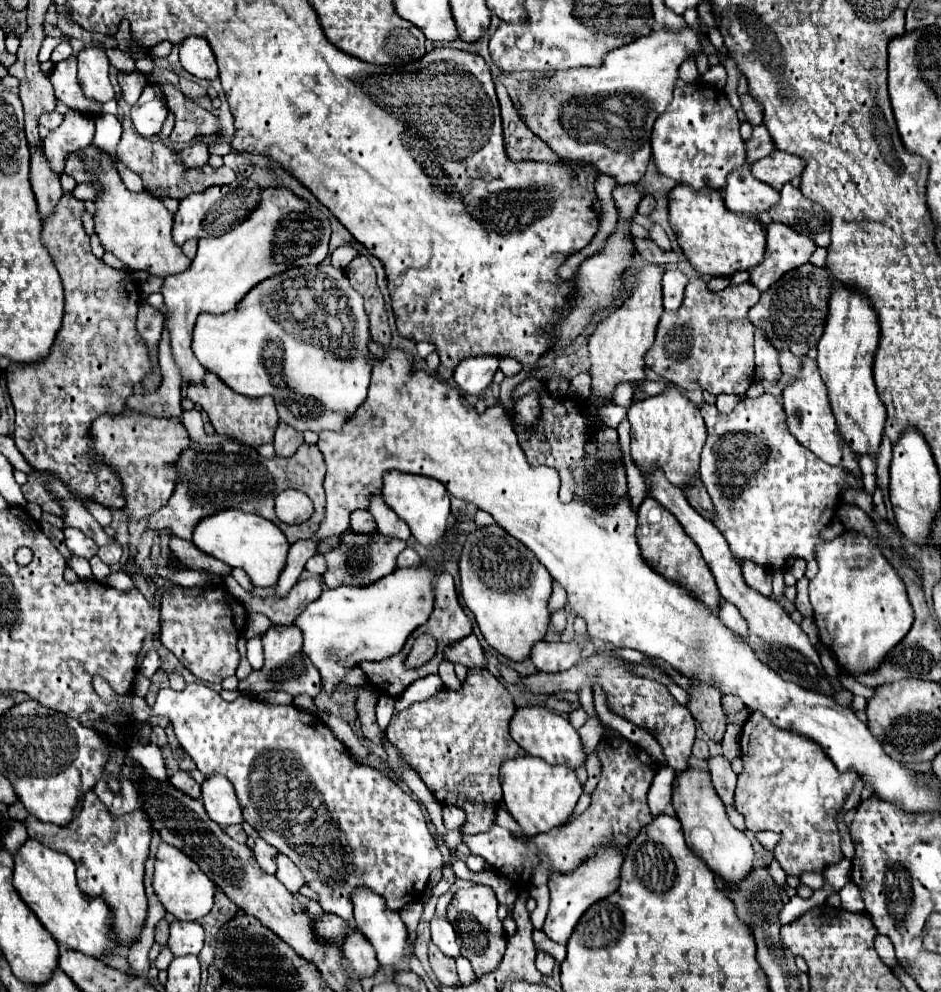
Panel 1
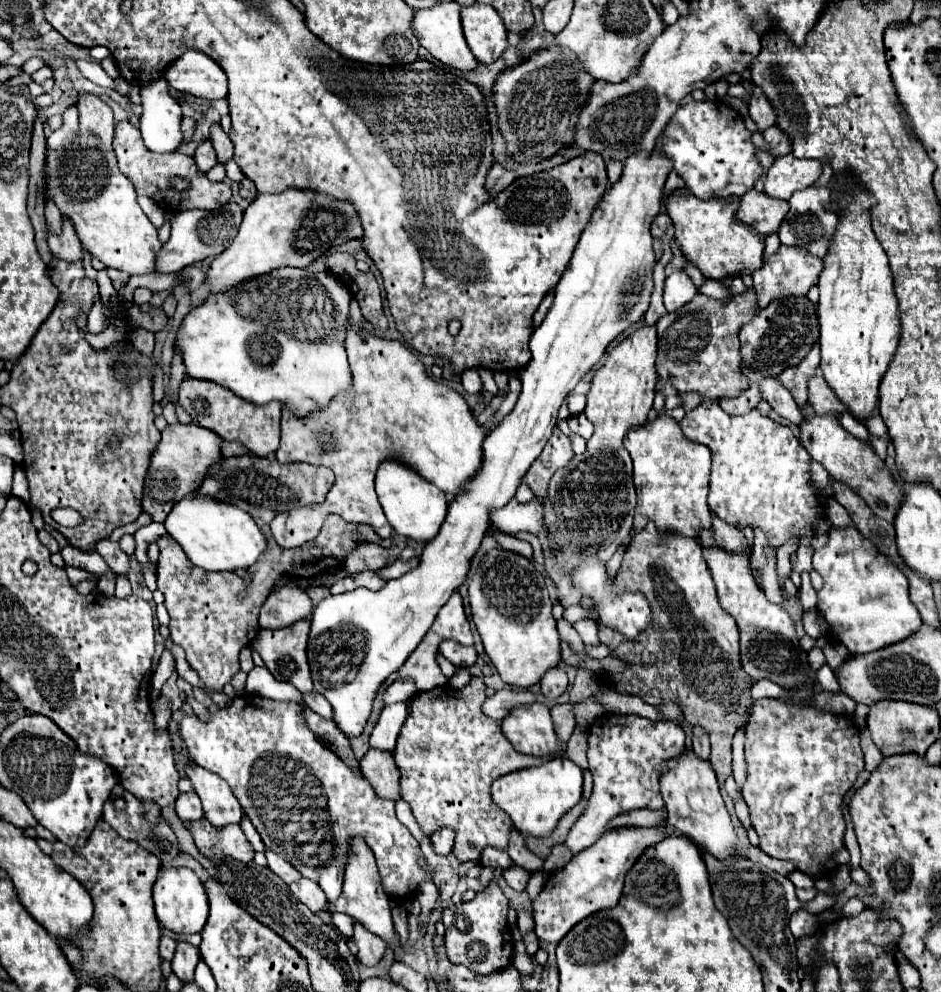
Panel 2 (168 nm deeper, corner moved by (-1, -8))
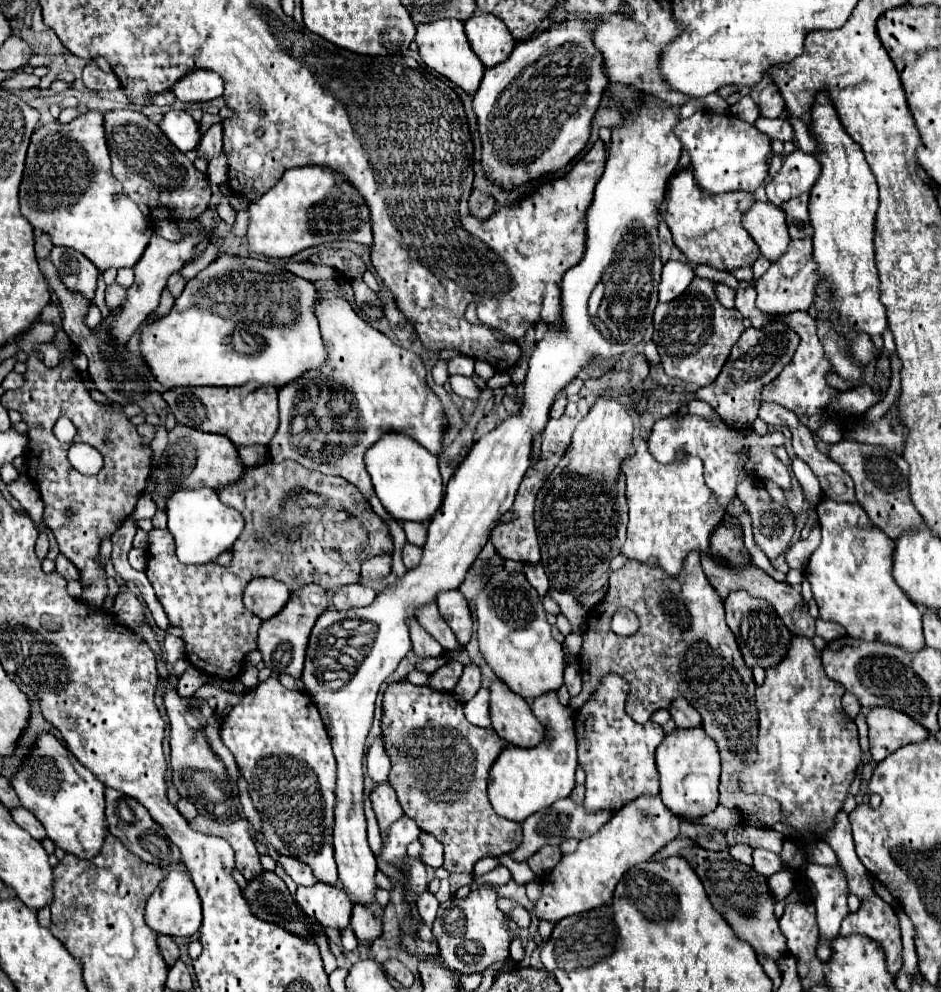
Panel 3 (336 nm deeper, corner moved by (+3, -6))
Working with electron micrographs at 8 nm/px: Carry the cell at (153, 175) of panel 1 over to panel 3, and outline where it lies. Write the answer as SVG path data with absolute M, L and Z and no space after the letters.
M132 109L106 111L104 133L112 159L112 175L122 183L124 195L140 207L150 225L162 219L176 223L200 219L212 197L208 179L168 141L156 123Z

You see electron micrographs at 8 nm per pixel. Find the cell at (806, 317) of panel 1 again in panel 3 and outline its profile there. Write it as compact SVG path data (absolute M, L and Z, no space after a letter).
M772 321L770 325L766 325L764 329L746 329L738 343L734 345L728 361L724 363L720 375L716 377L716 381L708 387L700 387L696 393L692 393L686 403L690 399L702 399L708 405L714 407L714 411L730 425L736 429L748 429L752 425L752 421L758 417L758 395L762 391L764 385L768 385L772 379L778 377L778 373L784 369L786 363L790 363L790 359L794 357L794 351L798 347L800 339L794 331L790 331L790 327L786 327L782 321Z

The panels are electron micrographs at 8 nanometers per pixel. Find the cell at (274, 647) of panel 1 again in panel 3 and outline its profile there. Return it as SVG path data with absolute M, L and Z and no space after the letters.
M306 585L300 591L292 593L288 603L284 605L284 611L274 615L272 619L264 621L258 633L258 651L264 655L264 663L268 669L272 669L276 675L278 673L288 673L294 679L302 675L304 667L304 653L308 647L308 637L310 631L318 619L328 609L328 595L322 587L318 585Z

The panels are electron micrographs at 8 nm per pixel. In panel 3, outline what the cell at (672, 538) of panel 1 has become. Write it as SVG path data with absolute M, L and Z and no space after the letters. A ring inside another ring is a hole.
M690 553L686 557L686 563L676 579L670 579L662 569L648 567L638 561L626 561L624 567L610 573L610 589L602 603L594 609L596 617L588 617L584 631L582 631L582 651L580 651L580 671L582 671L582 691L580 695L570 699L570 709L578 711L590 695L596 691L598 683L608 673L618 673L630 683L630 695L626 701L626 713L636 723L650 721L650 715L658 709L670 707L670 703L676 697L684 697L700 715L702 715L702 727L704 731L716 741L720 747L722 757L722 775L720 775L720 805L728 809L736 809L742 815L744 825L756 827L756 829L770 829L782 819L780 803L770 797L760 795L748 795L740 789L738 775L746 769L746 765L752 765L756 761L756 743L758 743L758 711L754 701L754 689L756 683L752 679L750 667L746 667L738 643L734 639L734 633L726 627L724 621L724 607L722 599L718 599L718 593L706 583L706 575L702 575L700 567L700 555ZM628 607L632 609L640 619L640 629L634 637L618 637L610 629L612 615Z

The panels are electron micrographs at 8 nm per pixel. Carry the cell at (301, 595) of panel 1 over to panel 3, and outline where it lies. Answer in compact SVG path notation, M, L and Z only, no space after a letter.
M252 579L242 595L244 607L258 615L262 621L274 617L288 603L290 591L276 579Z

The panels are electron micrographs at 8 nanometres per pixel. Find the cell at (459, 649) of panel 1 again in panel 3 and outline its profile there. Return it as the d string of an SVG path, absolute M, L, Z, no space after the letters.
M434 601L428 603L428 605L422 605L420 609L416 609L416 619L418 619L418 623L442 645L444 651L460 647L460 643L456 641L452 629L450 629L450 627L446 625L446 621L440 617L438 607L436 607Z

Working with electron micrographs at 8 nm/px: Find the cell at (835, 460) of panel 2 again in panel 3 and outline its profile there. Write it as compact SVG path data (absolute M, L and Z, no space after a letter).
M840 441L834 445L828 445L830 459L838 463L856 485L856 497L870 521L882 529L890 539L898 539L902 533L912 533L920 527L922 517L916 511L912 499L910 499L910 487L908 487L908 463L902 455L876 445L864 445L858 441Z

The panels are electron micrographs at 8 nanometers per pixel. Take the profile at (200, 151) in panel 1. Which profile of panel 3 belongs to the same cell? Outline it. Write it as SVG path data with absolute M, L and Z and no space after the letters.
M222 125L210 127L210 131L204 133L200 145L198 145L198 157L210 161L222 153Z

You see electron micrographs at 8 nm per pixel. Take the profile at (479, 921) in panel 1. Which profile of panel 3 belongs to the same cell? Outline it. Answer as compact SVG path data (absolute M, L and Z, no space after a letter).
M480 887L470 891L470 895L464 899L452 897L446 903L440 903L436 921L432 925L432 933L440 945L442 963L448 969L458 973L482 973L494 961L510 957L510 943L514 933L508 929L508 919L498 909L496 901L498 895L492 887Z

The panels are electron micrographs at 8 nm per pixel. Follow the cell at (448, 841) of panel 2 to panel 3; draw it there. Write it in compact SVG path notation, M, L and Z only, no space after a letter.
M420 833L418 839L420 839L420 843L422 843L420 859L422 859L426 865L434 867L434 869L442 867L442 863L444 863L444 847L442 847L442 843L438 843L430 833Z

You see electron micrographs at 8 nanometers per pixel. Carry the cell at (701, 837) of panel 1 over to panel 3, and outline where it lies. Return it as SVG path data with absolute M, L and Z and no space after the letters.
M676 727L668 733L656 749L656 765L660 773L660 797L674 815L698 819L714 811L718 805L720 755L714 739L708 737L702 727Z

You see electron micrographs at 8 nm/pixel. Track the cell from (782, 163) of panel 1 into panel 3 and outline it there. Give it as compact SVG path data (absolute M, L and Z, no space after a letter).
M796 149L790 153L778 175L766 185L766 195L774 205L782 205L802 193L808 193L820 175L820 163L814 155Z

